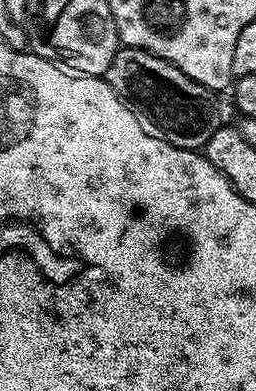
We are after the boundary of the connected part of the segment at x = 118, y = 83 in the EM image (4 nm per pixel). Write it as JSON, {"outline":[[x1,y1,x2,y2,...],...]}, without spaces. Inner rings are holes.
{"outline":[[118,47,115,58,111,66,104,74,104,79,115,90,115,94,135,114,139,126,143,126,144,132,151,134,155,138,163,138,171,142,171,146,180,148,191,148,194,150,204,149,205,143,215,134,217,128,222,127,221,112,217,109,218,97,207,86,199,86,195,78,187,78,183,70,179,70,171,62,151,54,147,50,138,48]]}

